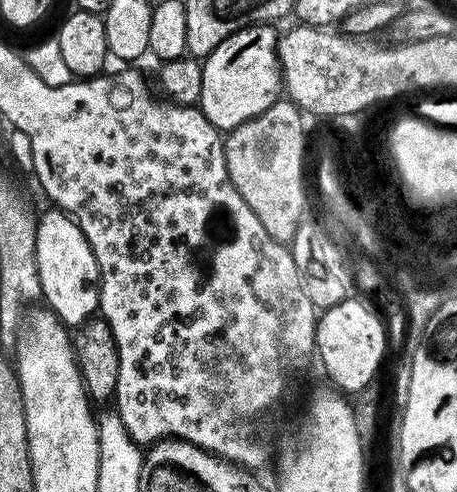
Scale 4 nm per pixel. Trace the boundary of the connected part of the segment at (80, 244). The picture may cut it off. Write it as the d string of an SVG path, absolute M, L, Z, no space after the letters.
M50 210L39 215L36 222L36 269L41 295L64 324L82 325L100 310L97 257L79 224L65 211Z

